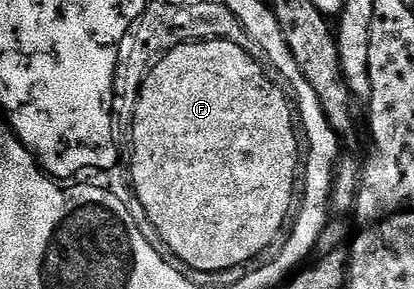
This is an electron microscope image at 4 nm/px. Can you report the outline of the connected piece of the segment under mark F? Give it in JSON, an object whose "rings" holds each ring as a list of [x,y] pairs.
{"rings":[[[233,38],[200,39],[189,43],[179,43],[177,47],[167,51],[147,70],[138,87],[138,102],[134,104],[134,122],[130,124],[128,140],[128,182],[134,188],[137,206],[142,206],[148,222],[154,226],[156,234],[162,238],[161,246],[165,248],[183,268],[194,271],[230,271],[233,267],[245,268],[261,251],[266,251],[274,243],[278,234],[283,234],[282,226],[292,215],[296,203],[296,187],[294,182],[300,179],[300,135],[296,130],[296,111],[288,98],[287,92],[277,87],[266,76],[267,68],[257,63],[241,42]]]}

